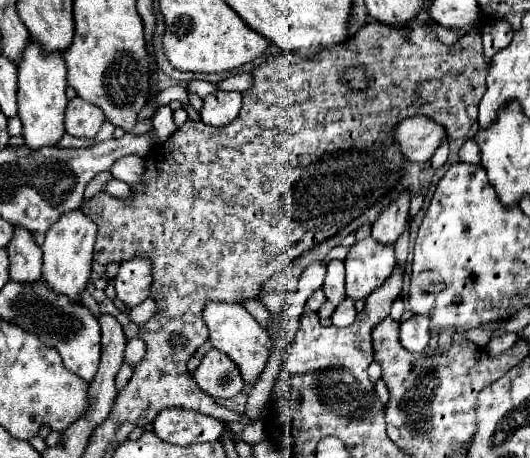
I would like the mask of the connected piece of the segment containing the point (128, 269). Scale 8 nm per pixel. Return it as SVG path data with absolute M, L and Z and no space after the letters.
M133 258L121 262L119 274L115 276L117 298L127 304L127 308L137 306L149 296L151 286L151 262L147 258Z

